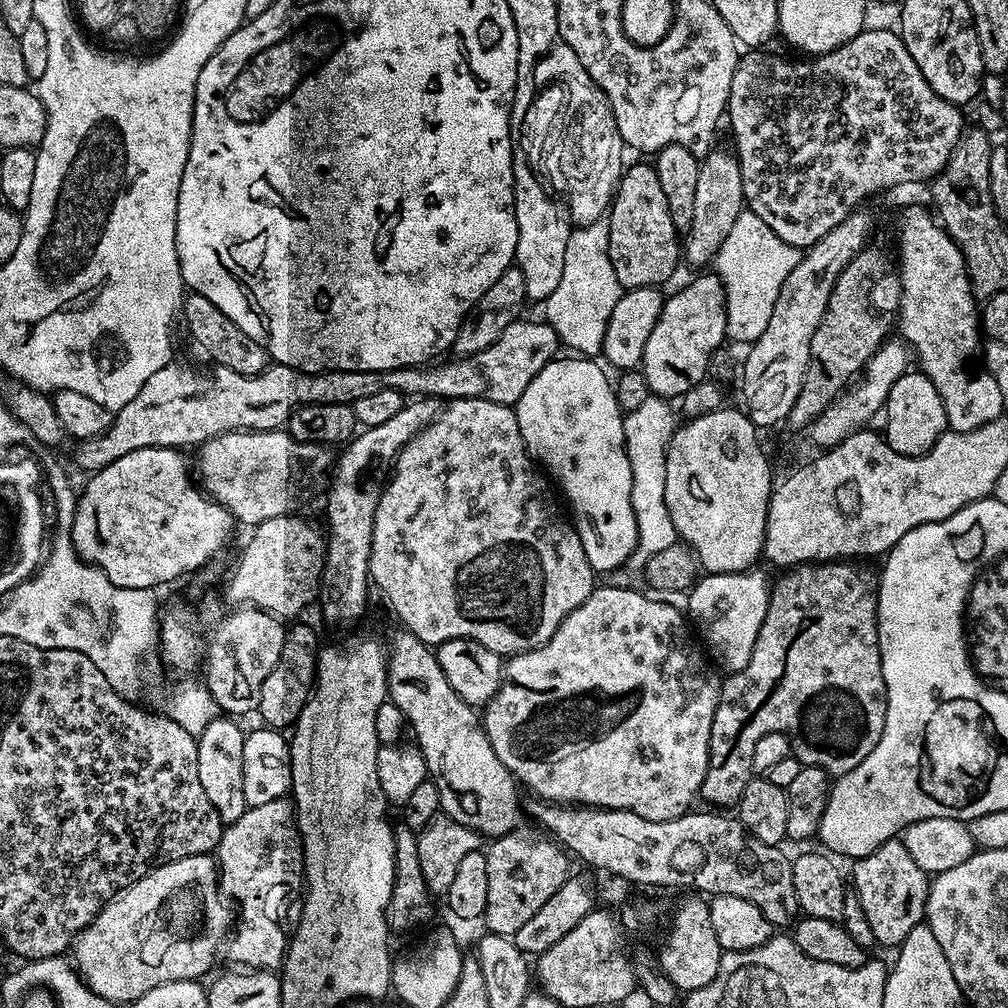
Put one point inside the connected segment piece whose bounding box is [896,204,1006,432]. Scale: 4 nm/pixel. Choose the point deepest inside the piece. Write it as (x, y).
(939, 319)

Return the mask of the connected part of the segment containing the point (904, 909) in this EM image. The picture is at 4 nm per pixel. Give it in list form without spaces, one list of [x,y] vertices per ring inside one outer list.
[[[900,838],[887,840],[885,844],[878,846],[878,850],[874,850],[869,856],[859,857],[853,864],[856,865],[852,868],[850,884],[851,887],[852,884],[856,887],[854,895],[861,903],[867,921],[870,922],[876,944],[880,946],[885,944],[886,947],[895,949],[906,938],[906,934],[910,934],[910,930],[914,930],[914,926],[918,926],[925,919],[924,907],[928,901],[929,873],[921,870],[914,862],[914,858],[906,854],[903,839]]]

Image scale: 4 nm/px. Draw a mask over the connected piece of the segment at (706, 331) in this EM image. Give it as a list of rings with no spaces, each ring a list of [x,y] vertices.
[[[700,276],[685,288],[678,289],[673,296],[669,295],[658,322],[654,322],[654,330],[650,330],[650,339],[646,341],[646,350],[640,359],[649,393],[653,397],[679,398],[695,384],[701,384],[708,376],[714,350],[725,343],[727,335],[726,294],[719,276]]]

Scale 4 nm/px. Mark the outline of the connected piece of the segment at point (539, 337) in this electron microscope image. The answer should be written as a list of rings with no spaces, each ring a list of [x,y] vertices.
[[[521,318],[515,320],[510,326],[506,326],[506,330],[502,330],[502,334],[498,334],[498,338],[490,346],[486,346],[486,350],[482,350],[478,354],[470,354],[469,356],[462,356],[459,358],[451,358],[452,360],[445,359],[443,362],[433,363],[431,366],[417,366],[414,368],[399,368],[398,370],[386,370],[385,372],[363,372],[362,370],[342,370],[341,372],[299,372],[296,368],[291,368],[285,364],[278,364],[275,362],[269,363],[266,370],[262,370],[262,374],[254,374],[253,376],[247,376],[246,374],[234,374],[234,370],[226,370],[219,366],[209,367],[209,372],[203,372],[200,368],[191,368],[188,364],[176,364],[177,362],[170,362],[166,366],[162,366],[162,370],[155,371],[154,374],[150,374],[150,378],[146,379],[142,388],[138,394],[134,395],[134,398],[127,402],[126,406],[122,406],[114,412],[112,417],[111,426],[106,429],[100,436],[95,436],[89,440],[79,441],[75,445],[76,447],[76,464],[84,471],[84,474],[91,474],[102,470],[106,466],[110,466],[110,462],[118,462],[118,458],[122,458],[122,454],[130,454],[130,450],[142,450],[143,448],[174,448],[177,450],[187,449],[187,444],[191,446],[199,446],[208,439],[209,436],[220,436],[224,432],[234,432],[237,430],[251,430],[253,432],[271,432],[273,430],[280,430],[285,427],[290,418],[290,414],[294,409],[299,408],[302,404],[353,404],[358,402],[358,398],[366,398],[370,394],[374,394],[377,390],[383,388],[389,388],[390,390],[398,390],[406,398],[419,398],[422,396],[434,396],[437,398],[451,398],[453,400],[465,400],[467,396],[470,398],[482,398],[483,400],[489,400],[490,402],[498,402],[499,404],[506,404],[509,406],[515,406],[518,402],[518,398],[522,398],[522,390],[526,390],[526,386],[532,379],[545,368],[550,361],[557,355],[556,348],[561,347],[561,342],[556,337],[556,331],[550,327],[543,319],[537,318],[537,320],[527,320],[527,318]]]

